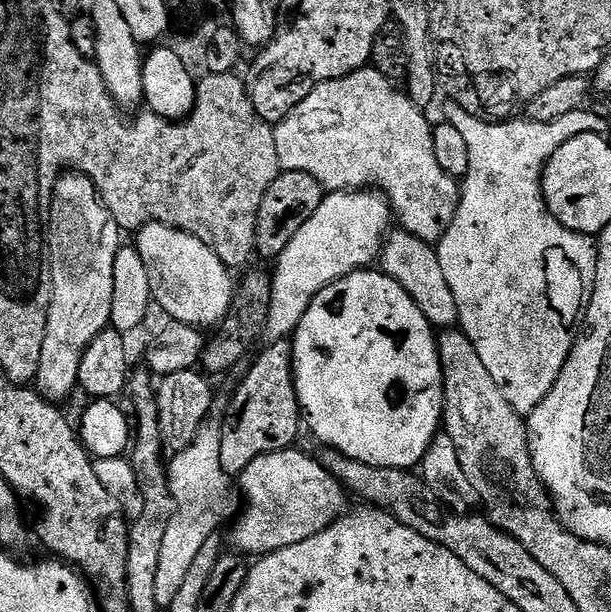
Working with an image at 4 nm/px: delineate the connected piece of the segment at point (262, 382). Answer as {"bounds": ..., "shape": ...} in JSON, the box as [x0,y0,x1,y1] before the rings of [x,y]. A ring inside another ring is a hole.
{"bounds":[220,340,302,476],"shape":[[[276,340],[256,358],[256,363],[248,370],[248,375],[241,380],[241,390],[232,402],[232,415],[228,423],[223,423],[220,436],[220,459],[222,468],[233,476],[238,476],[247,466],[254,464],[258,456],[266,456],[270,452],[287,450],[297,445],[296,437],[302,430],[302,411],[300,398],[296,395],[296,373],[292,371],[292,343],[288,340]]]}

